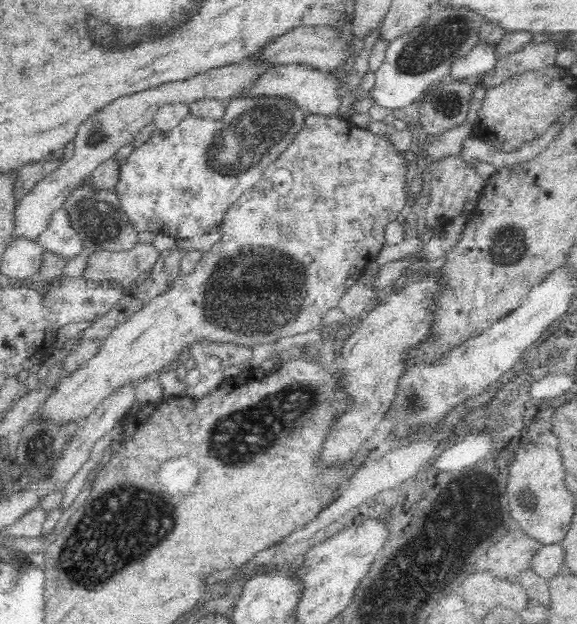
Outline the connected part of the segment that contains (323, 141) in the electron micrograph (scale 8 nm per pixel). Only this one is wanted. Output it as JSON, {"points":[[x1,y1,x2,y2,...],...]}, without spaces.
{"points":[[309,114,307,117,303,119,303,127,298,131,297,135,293,138,293,141,289,144,289,147,281,153,279,157,271,164,268,165,265,169,264,175,261,177,260,180,258,180,251,188,247,189,245,193,239,198,239,201,236,201,236,203,229,208,229,211,224,215,224,218,222,219,222,222,220,223,219,230,221,231,221,239,219,239,208,251,202,254,202,257,200,261,197,263,197,265,194,267,194,269,185,276,178,276,174,281,172,281,167,288,165,288,160,295,157,295,155,298,151,299,147,305,144,305,139,311,136,311,134,314,132,314,127,321,124,323,121,323,111,331,111,333,103,338,101,342,99,342,100,348,97,354,87,360,80,369,77,369,77,371,73,371,73,373,67,374,67,377,61,381,61,385,57,385,53,391,51,391,51,395,39,405,39,409,35,411,35,415,33,415,33,421,30,422,38,422,38,423,57,423,59,425,64,424,75,424,75,421,79,420,79,417,88,417,97,406,99,406,113,391,117,391,123,383,127,383,127,381,143,381,146,378,152,377,153,375,157,375,162,370,167,370,175,365,177,365,179,362,183,360,183,356,188,353,189,345,193,343,195,340,200,340,201,338,211,338,213,341,231,341,231,342,237,342,237,343,249,343,250,345,253,344,269,344,271,341,276,341,285,337,294,337,297,338,301,334,301,327,305,327,305,329,317,329,319,327,320,323,317,323,317,321,321,321,321,319,325,319,325,317,315,317,315,315,325,315,331,308,335,308,339,306,341,296,346,292,346,289,351,285,359,276,360,276,360,270,359,268,362,267,365,263,368,263,373,259,377,253,379,253,379,250,381,249,381,246,384,244,383,241,383,228,389,221,393,221,393,219,400,217,405,214,405,207,407,207,407,199,406,199,406,192,405,187,407,185,407,181,405,179,407,178,407,170,406,167,407,163,405,160,405,157,399,154,394,148,393,145,389,142,389,140,386,139,386,137,383,137,382,135,373,135,370,130,362,129,358,127,356,124,350,123,349,120,347,122,340,121,337,117,337,115,328,114,325,116,314,115]]}

